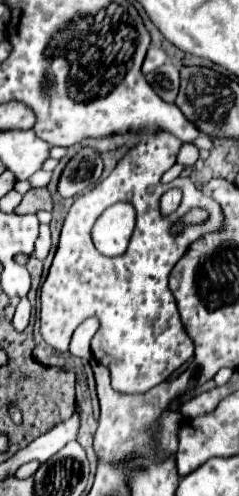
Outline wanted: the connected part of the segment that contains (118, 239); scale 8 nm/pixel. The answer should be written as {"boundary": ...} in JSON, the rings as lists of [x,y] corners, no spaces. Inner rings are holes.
{"boundary":[[[115,203],[105,209],[93,225],[91,237],[97,251],[105,257],[125,253],[135,227],[135,207],[129,203]]]}

